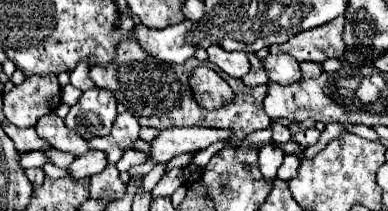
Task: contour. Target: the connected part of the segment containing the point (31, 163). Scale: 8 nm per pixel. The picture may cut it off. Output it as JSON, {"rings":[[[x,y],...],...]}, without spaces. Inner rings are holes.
{"rings":[[[30,151],[30,153],[20,155],[20,165],[22,167],[42,167],[44,163],[48,163],[48,159],[44,157],[42,151]]]}

